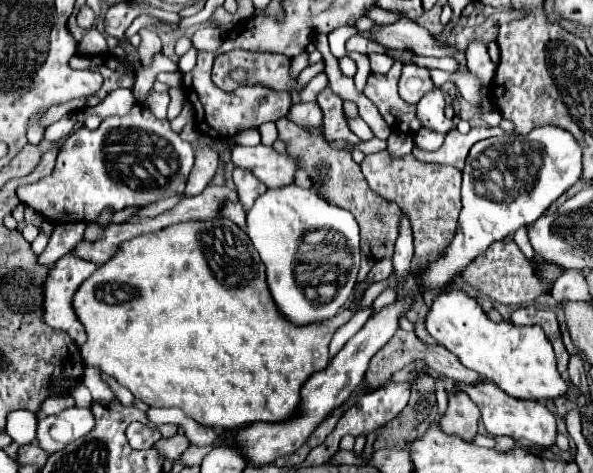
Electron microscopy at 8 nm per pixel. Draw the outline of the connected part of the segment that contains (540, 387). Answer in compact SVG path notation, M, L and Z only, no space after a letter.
M459 289L441 291L427 313L425 325L431 337L455 353L467 369L483 373L483 377L499 385L509 397L547 401L567 395L569 381L557 371L551 341L539 325L519 327L513 323L491 323L475 299Z

